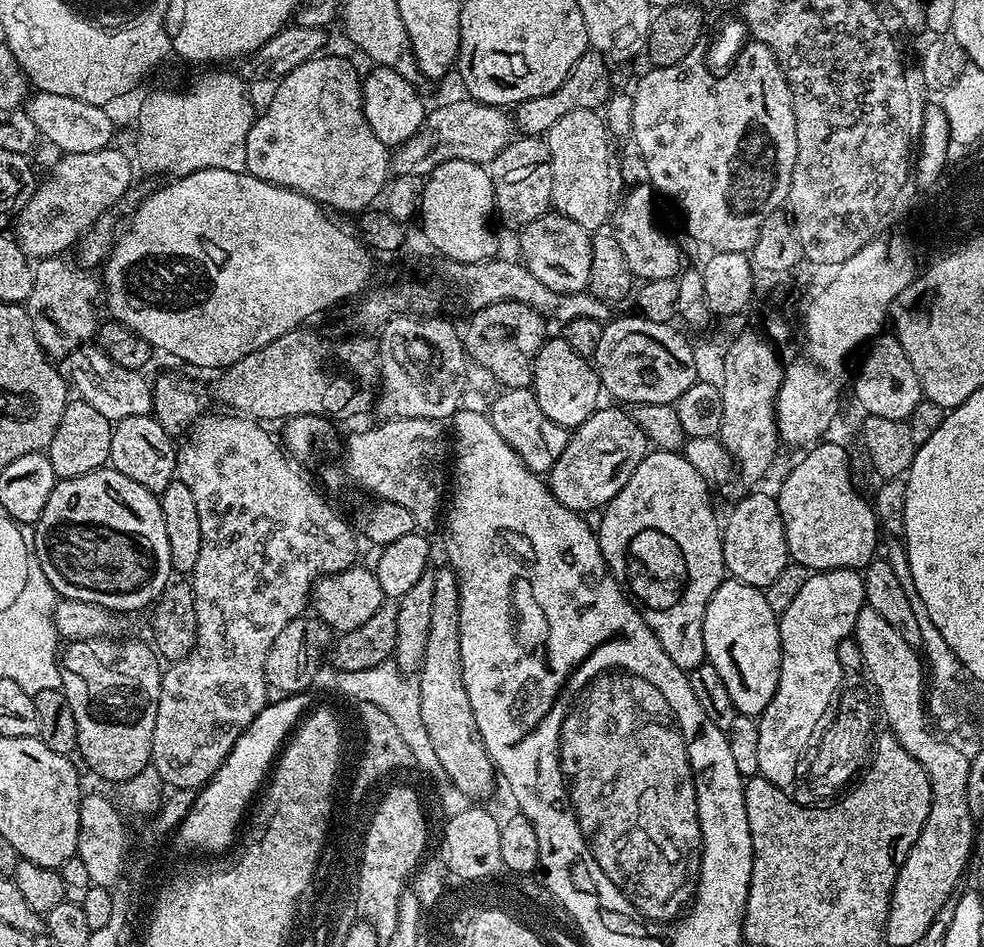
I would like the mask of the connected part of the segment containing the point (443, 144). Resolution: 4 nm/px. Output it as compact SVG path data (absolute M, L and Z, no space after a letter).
M471 98L452 100L441 108L427 113L426 123L406 143L394 152L394 160L400 164L412 164L416 156L429 156L433 165L444 160L465 160L475 164L491 165L492 160L514 139L514 120L503 107L483 104Z

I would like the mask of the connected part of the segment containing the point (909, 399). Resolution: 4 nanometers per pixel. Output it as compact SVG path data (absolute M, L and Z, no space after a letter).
M892 334L875 337L868 350L856 372L856 381L852 384L852 392L856 395L857 402L865 408L863 411L869 416L907 420L910 414L914 414L914 406L918 406L922 393L918 374L914 374L914 365L910 358L906 358L906 350L902 350Z

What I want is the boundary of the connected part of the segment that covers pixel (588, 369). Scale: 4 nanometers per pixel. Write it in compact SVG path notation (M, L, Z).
M548 338L541 344L532 361L530 387L538 406L542 406L542 414L569 430L586 422L586 418L590 418L601 403L602 389L593 365L589 361L587 364L564 340Z

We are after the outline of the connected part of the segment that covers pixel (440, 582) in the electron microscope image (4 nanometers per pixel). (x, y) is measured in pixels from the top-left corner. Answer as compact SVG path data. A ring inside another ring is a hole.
M443 567L434 571L430 635L426 638L426 654L418 673L420 713L422 722L426 722L426 732L430 734L430 744L438 754L440 772L448 775L447 783L458 790L472 792L472 795L481 795L484 802L488 802L496 788L496 780L498 784L498 773L478 730L470 694L466 694L468 681L462 678L460 588L451 567Z

